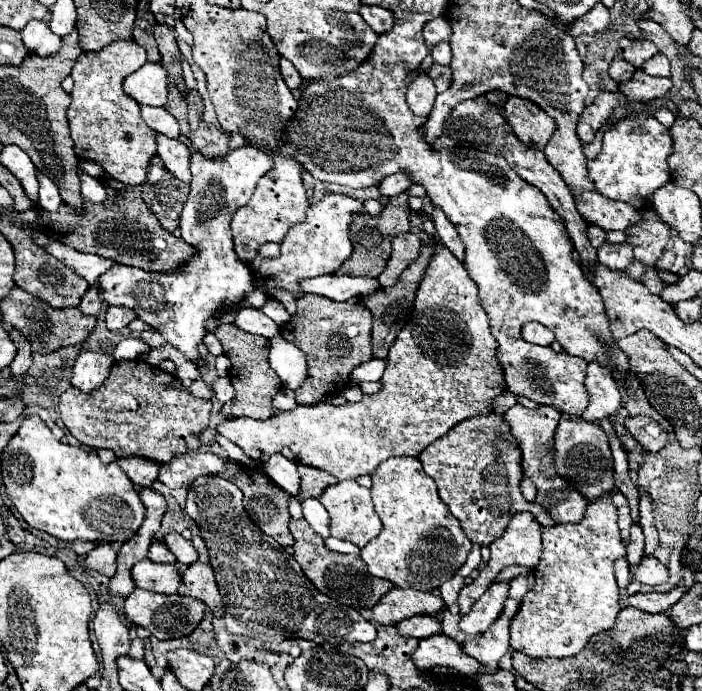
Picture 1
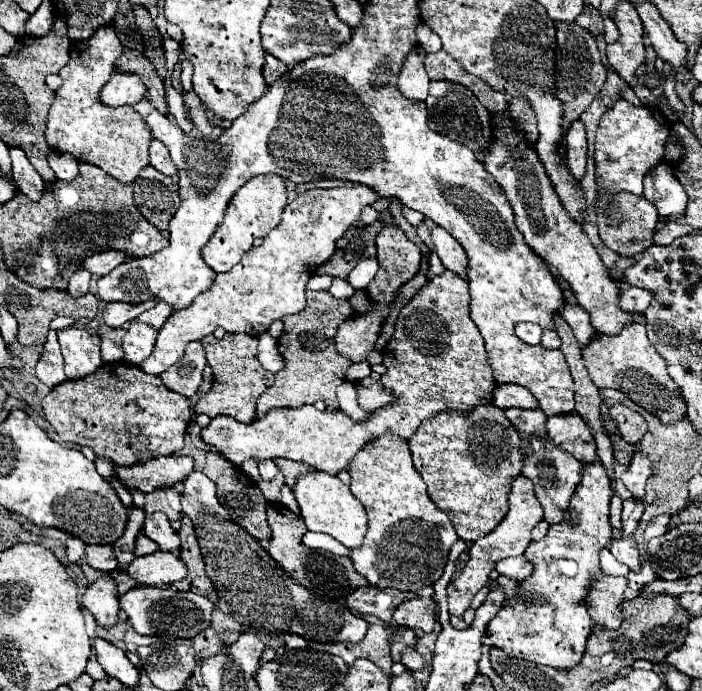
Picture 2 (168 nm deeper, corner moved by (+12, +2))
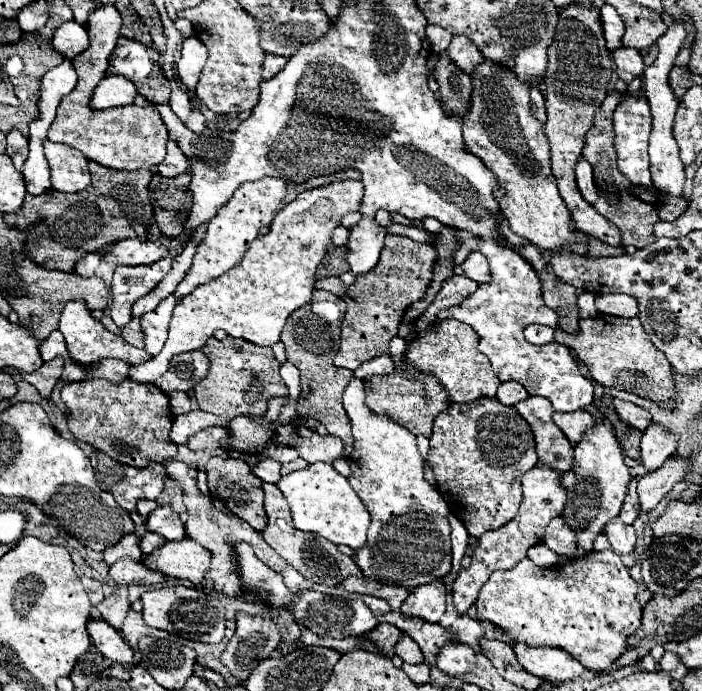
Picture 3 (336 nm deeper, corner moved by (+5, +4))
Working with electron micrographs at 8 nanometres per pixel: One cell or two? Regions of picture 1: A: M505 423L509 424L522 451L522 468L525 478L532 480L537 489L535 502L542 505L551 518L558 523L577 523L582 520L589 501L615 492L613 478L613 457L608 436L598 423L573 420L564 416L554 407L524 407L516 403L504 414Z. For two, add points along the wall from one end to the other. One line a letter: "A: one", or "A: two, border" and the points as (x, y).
A: two, border (562, 414), (553, 433), (554, 467), (588, 501)

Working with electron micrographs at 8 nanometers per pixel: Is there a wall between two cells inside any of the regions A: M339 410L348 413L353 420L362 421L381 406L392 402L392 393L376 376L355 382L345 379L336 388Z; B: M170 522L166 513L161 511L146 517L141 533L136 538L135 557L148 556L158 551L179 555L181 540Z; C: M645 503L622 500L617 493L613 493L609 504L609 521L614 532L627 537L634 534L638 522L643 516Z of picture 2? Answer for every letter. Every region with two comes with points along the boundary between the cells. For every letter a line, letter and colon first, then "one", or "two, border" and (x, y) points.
A: two, border (355, 383), (356, 402), (365, 411), (371, 412)
B: two, border (141, 533), (149, 537), (160, 550)
C: two, border (623, 501), (620, 517), (619, 533)

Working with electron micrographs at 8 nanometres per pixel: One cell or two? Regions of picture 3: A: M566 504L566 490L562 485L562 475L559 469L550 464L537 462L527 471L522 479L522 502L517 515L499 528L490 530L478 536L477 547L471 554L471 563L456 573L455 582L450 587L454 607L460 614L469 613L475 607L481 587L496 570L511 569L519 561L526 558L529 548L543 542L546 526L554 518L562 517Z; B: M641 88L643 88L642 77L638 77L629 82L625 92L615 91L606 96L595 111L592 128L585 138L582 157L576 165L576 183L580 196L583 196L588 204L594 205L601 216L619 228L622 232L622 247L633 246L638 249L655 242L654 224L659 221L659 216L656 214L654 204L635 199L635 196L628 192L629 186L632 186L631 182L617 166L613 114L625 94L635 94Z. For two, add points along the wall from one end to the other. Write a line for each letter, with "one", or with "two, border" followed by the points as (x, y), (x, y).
A: one
B: two, border (582, 156), (590, 166), (593, 183), (597, 190), (597, 199), (594, 205)

